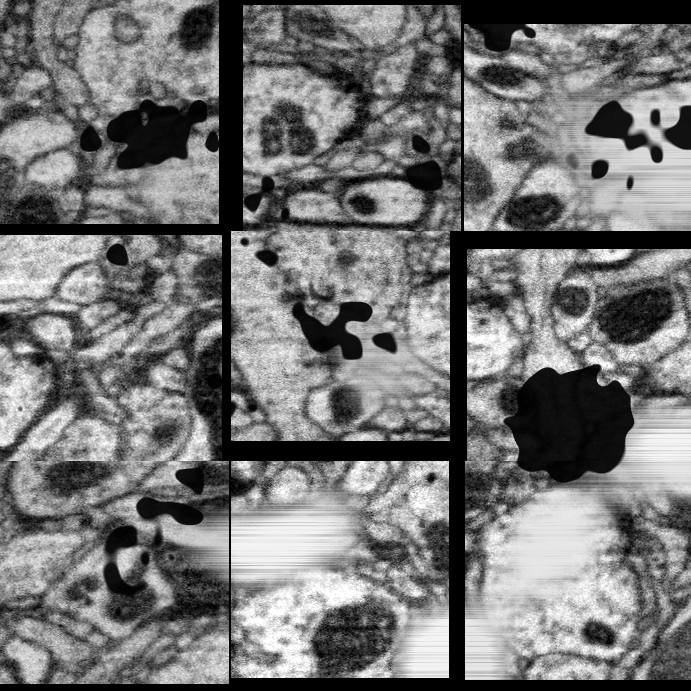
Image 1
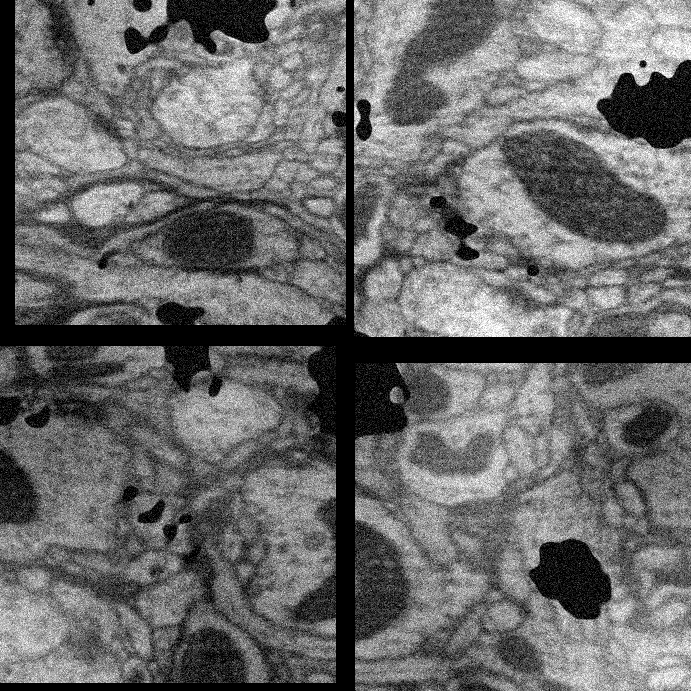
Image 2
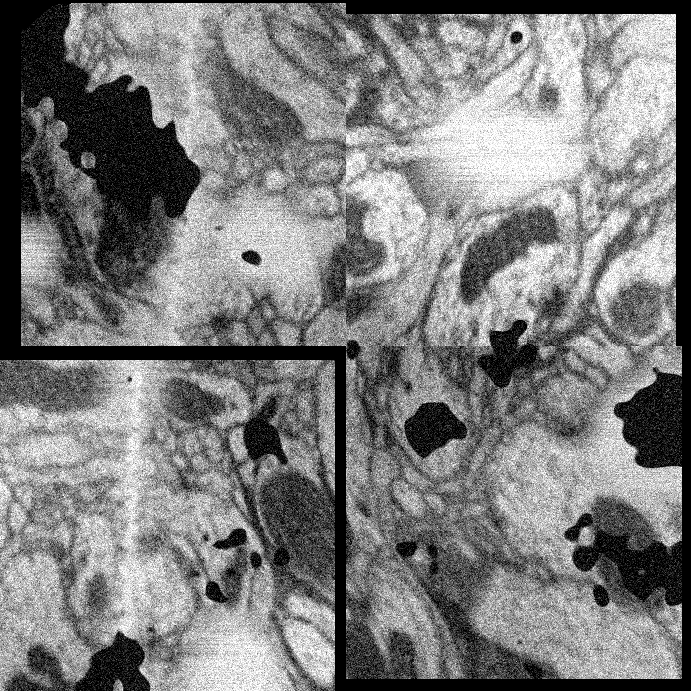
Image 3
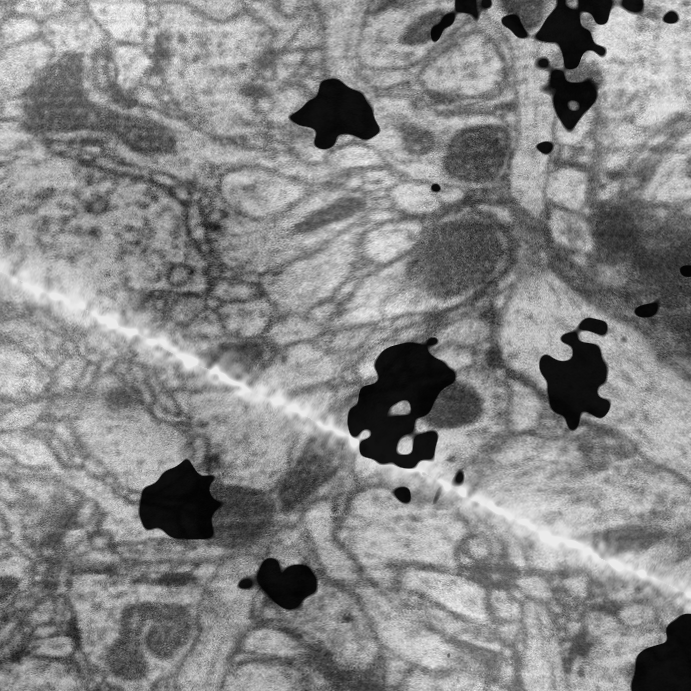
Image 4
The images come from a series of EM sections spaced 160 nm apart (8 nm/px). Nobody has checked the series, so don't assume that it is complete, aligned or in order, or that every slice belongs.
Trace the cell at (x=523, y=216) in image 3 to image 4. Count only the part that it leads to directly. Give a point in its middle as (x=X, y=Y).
(x=387, y=526)

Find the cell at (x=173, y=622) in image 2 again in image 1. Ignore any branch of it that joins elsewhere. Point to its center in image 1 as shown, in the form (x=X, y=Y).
(x=57, y=170)

